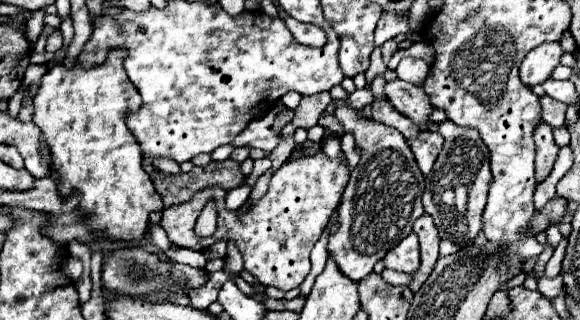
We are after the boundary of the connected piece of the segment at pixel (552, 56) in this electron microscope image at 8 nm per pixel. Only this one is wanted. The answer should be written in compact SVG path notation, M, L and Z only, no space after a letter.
M548 42L542 44L540 48L534 48L532 52L528 52L528 56L522 60L520 64L520 78L526 86L536 86L536 84L544 84L554 68L560 64L564 50L560 46L560 42Z

